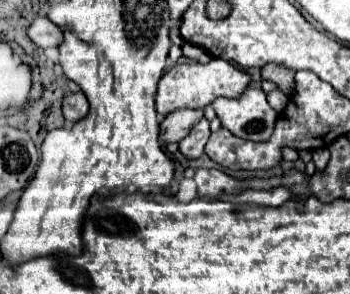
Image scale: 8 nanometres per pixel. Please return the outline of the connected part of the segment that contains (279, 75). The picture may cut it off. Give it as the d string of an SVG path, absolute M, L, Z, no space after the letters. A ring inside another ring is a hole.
M265 65L263 67L263 79L275 81L285 95L293 95L293 89L295 89L295 71L287 69L287 67Z

